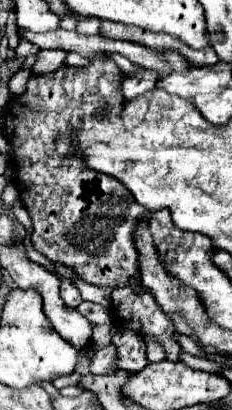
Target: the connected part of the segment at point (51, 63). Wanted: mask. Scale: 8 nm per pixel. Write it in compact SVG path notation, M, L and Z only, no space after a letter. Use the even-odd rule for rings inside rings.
M40 50L38 52L38 60L32 66L34 74L46 74L46 72L54 72L56 68L60 68L66 60L66 52L62 50Z

